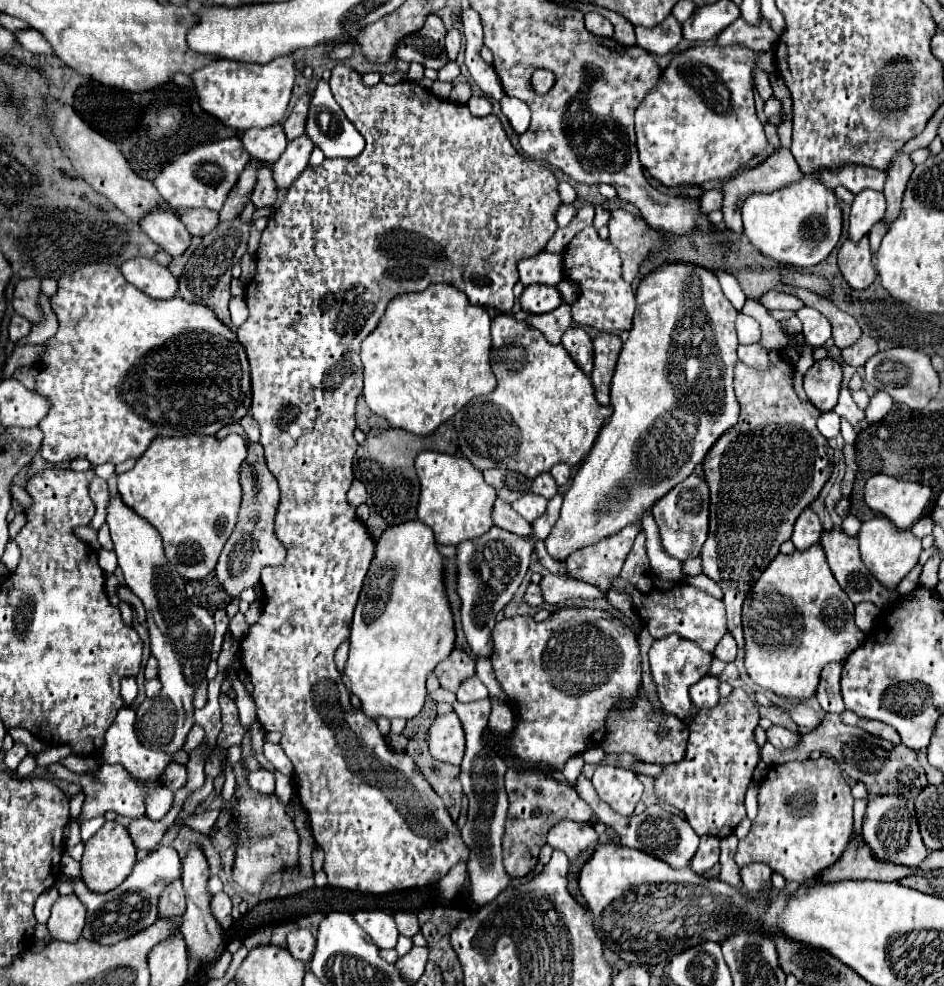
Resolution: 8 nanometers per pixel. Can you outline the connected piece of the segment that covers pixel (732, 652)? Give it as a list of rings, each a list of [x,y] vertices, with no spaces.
[[[726,633],[726,637],[722,637],[722,641],[716,645],[712,655],[722,659],[722,661],[728,661],[728,663],[734,661],[734,657],[736,657],[736,641],[734,641],[734,637],[730,637],[730,633]]]

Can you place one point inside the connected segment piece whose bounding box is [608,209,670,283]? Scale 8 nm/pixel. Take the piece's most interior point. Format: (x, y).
(628, 232)

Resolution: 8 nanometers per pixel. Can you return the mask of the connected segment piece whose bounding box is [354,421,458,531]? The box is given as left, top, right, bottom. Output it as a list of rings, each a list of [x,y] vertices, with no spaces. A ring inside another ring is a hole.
[[[446,421],[432,435],[414,435],[404,429],[372,429],[366,435],[366,443],[358,447],[354,457],[354,477],[366,485],[368,491],[368,507],[370,517],[366,521],[368,529],[388,529],[406,521],[416,519],[416,505],[420,495],[420,483],[414,469],[414,459],[420,451],[440,451],[440,453],[456,453],[458,437],[452,421]]]

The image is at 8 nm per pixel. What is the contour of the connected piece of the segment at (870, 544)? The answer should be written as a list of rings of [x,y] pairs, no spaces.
[[[874,517],[866,521],[858,533],[860,539],[860,555],[868,571],[886,587],[886,589],[896,589],[898,583],[914,569],[918,563],[922,545],[920,539],[914,537],[908,529],[894,529],[886,517]]]

